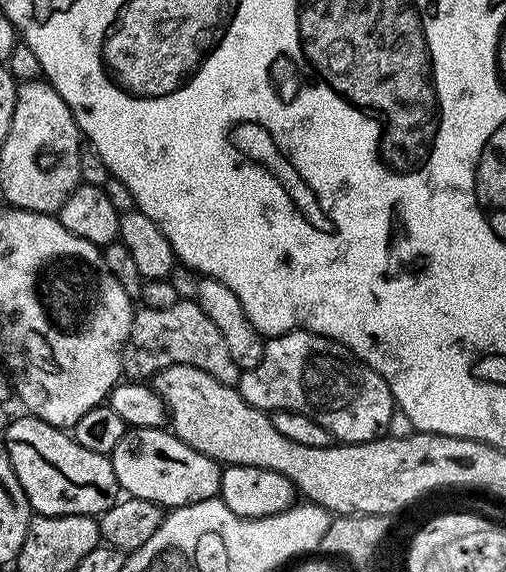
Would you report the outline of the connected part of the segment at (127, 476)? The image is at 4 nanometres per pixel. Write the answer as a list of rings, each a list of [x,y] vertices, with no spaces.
[[[159,427],[125,430],[110,458],[121,492],[133,499],[154,501],[165,509],[175,509],[219,496],[221,464],[186,445],[171,430]]]

